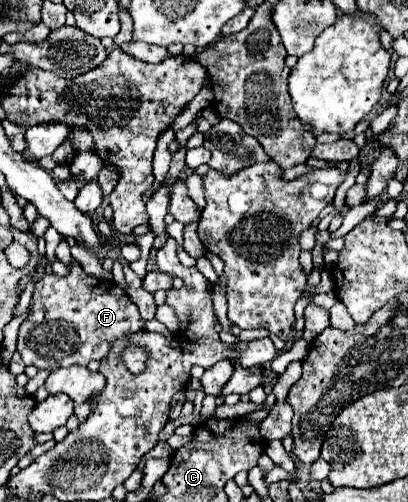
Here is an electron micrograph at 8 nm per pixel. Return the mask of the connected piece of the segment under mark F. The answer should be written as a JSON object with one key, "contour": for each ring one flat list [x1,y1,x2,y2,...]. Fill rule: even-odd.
{"contour":[[72,263,66,277,46,273,34,285,32,313,20,325,16,347,26,365,52,371,56,367,88,365,94,359,102,361,116,339,132,337,142,329,144,319,124,289,114,281,90,277,78,263]]}

